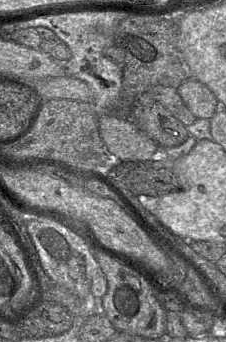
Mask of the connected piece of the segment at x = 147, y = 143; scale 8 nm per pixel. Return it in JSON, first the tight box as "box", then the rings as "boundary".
{"box":[99,115,160,162],"boundary":[[[101,115],[99,134],[114,160],[150,162],[160,147],[125,117]]]}

